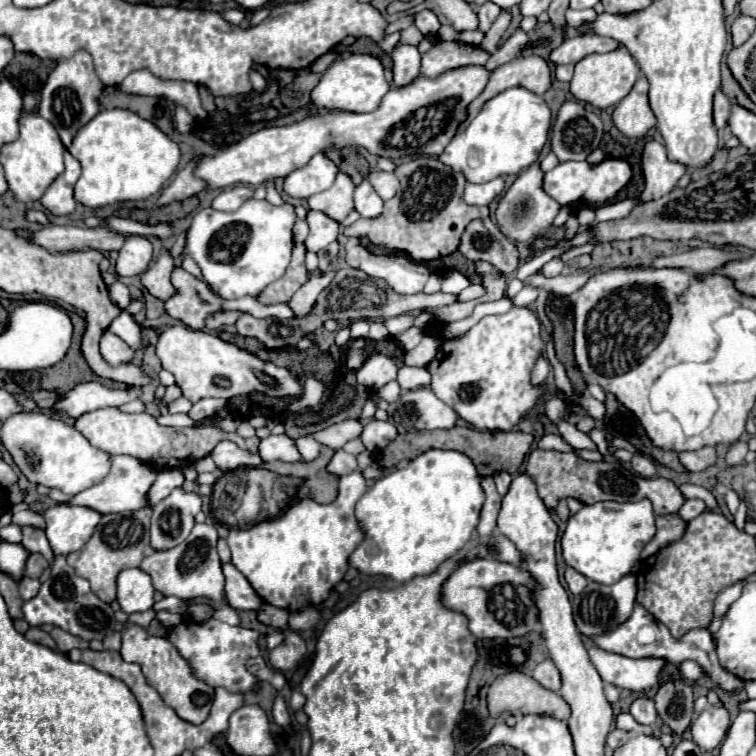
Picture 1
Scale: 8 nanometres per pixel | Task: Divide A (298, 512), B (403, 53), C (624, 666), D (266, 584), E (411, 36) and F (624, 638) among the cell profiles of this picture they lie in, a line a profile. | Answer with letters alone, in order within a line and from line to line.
A D
B
C
E
F

